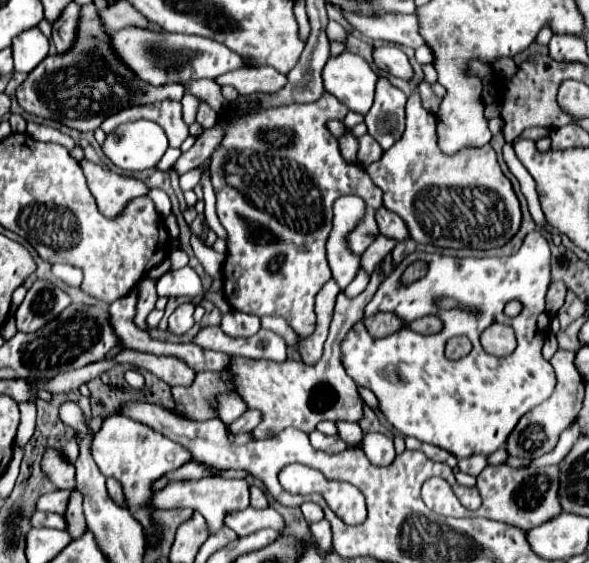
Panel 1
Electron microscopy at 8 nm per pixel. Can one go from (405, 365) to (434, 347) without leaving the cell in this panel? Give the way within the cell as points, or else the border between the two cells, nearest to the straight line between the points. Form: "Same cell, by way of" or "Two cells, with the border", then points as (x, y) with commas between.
Same cell, by way of (406, 368), (420, 362)

